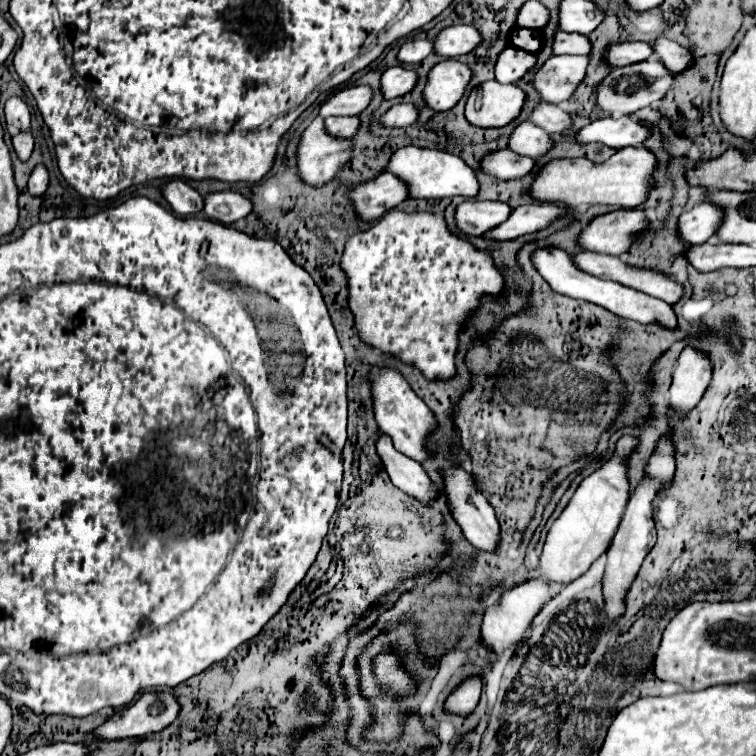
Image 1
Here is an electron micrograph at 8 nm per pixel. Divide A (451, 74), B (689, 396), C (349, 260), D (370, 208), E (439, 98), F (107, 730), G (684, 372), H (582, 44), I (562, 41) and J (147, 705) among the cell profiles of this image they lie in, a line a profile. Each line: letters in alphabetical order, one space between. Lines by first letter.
A E
B G
C
D
F J
H I

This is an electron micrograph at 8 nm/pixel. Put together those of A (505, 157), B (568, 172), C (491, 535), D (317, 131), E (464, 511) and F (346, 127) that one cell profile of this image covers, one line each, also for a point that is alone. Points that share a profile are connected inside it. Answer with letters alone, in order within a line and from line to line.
A
B
C E
D
F

